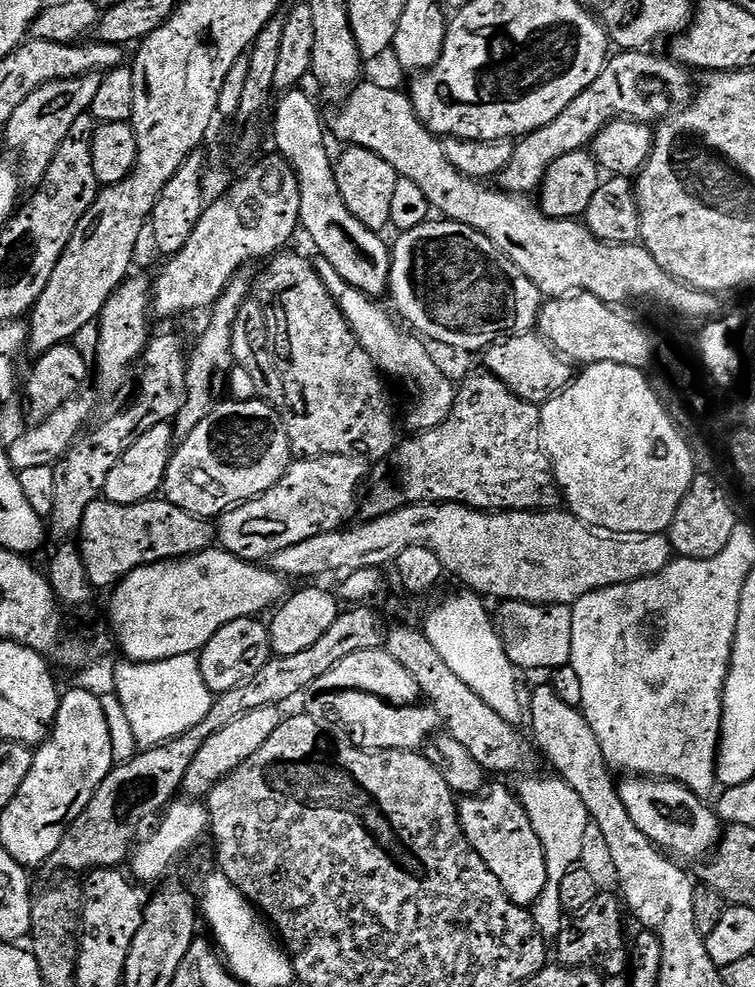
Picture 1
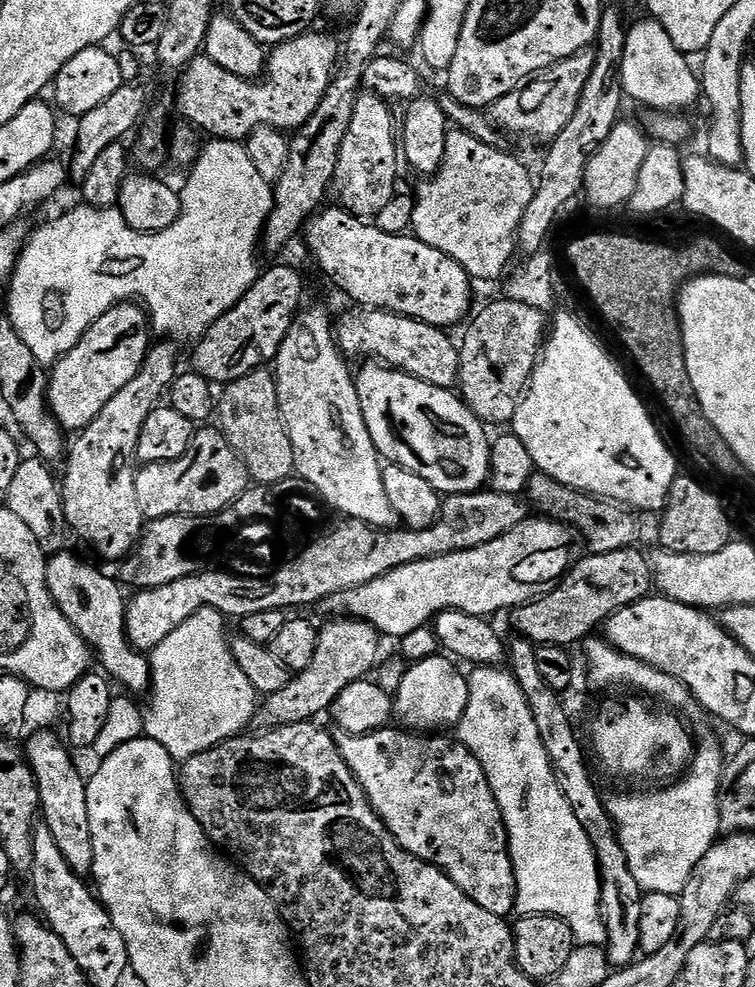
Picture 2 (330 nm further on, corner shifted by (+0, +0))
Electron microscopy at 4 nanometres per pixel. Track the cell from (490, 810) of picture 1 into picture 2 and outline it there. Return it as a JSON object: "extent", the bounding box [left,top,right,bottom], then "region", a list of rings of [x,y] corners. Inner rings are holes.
{"extent":[334,726,516,918],"region":[[[385,726],[376,732],[367,732],[361,736],[351,736],[348,732],[337,731],[334,739],[342,754],[345,762],[350,766],[356,780],[364,787],[364,792],[368,796],[368,803],[379,814],[384,825],[390,830],[397,842],[403,846],[410,854],[414,854],[420,860],[424,860],[427,864],[433,864],[434,867],[440,868],[448,875],[461,890],[463,890],[470,899],[478,902],[478,906],[482,906],[482,910],[490,910],[490,914],[495,916],[503,916],[505,918],[513,915],[516,906],[516,874],[512,865],[512,856],[508,852],[508,831],[504,825],[502,818],[502,810],[498,806],[498,802],[494,798],[494,790],[490,790],[490,782],[486,778],[486,774],[482,770],[482,762],[478,762],[478,758],[472,751],[460,743],[459,739],[450,737],[448,734],[421,734],[415,730],[405,730],[403,727]]]}

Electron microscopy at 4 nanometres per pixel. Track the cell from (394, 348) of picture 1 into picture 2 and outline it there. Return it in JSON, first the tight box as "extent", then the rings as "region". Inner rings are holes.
{"extent":[355,362,492,493],"region":[[[383,362],[365,364],[368,365],[361,372],[355,373],[356,389],[366,418],[366,430],[370,430],[370,438],[381,457],[389,464],[397,464],[426,478],[438,493],[481,491],[492,474],[492,444],[485,421],[475,416],[455,391],[422,382],[409,372],[401,372]]]}

